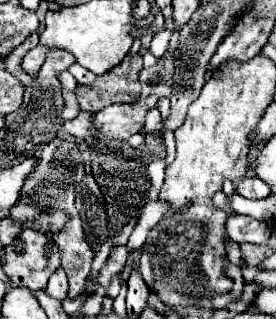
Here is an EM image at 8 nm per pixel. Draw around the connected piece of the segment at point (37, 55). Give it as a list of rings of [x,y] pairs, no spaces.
[[[36,46],[36,48],[32,48],[26,56],[24,56],[24,60],[22,60],[22,68],[28,72],[28,74],[36,74],[38,70],[40,70],[40,66],[44,64],[44,60],[46,60],[46,52],[48,52],[48,46]]]

